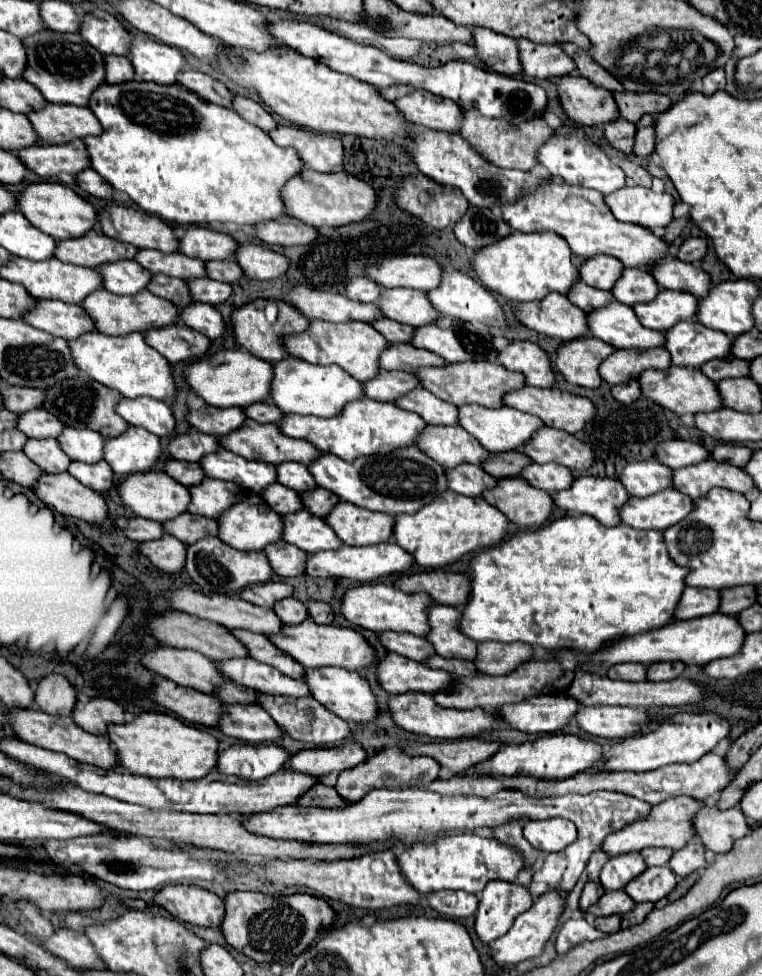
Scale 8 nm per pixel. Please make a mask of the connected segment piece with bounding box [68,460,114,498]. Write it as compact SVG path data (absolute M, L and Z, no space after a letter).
M102 460L100 464L84 464L84 462L72 462L68 472L80 480L84 486L92 488L94 492L108 498L108 490L114 488L114 472L112 468Z

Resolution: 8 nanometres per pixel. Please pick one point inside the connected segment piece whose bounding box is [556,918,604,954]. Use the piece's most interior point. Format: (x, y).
(575, 931)

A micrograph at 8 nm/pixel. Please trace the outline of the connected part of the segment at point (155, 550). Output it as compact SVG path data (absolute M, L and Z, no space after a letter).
M170 534L160 540L140 544L140 552L162 572L182 572L186 564L186 544Z

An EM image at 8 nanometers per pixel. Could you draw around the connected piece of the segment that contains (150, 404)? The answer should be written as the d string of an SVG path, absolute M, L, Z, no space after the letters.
M122 398L116 412L130 424L140 426L156 436L170 436L174 434L176 420L166 402L152 400L152 398L140 398L140 400L128 400Z

